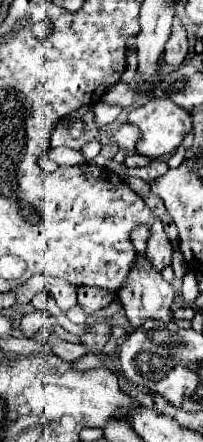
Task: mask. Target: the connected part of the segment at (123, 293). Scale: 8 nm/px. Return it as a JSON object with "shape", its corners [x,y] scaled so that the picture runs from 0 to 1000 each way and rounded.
{"shape":[[[680,579],[621,647],[581,656],[581,683],[601,688],[650,742],[700,738],[719,719],[798,719],[837,729],[837,692],[857,683],[857,652],[739,602],[729,579]]]}

